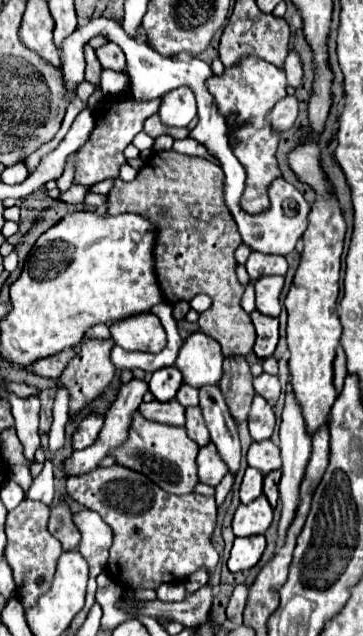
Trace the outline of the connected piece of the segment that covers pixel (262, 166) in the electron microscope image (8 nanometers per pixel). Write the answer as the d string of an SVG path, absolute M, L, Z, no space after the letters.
M249 56L241 60L239 66L225 70L223 76L213 76L209 80L209 92L215 96L215 102L223 114L237 112L239 120L237 124L245 124L241 130L233 132L231 138L237 138L239 144L233 148L235 156L247 170L247 188L241 198L241 208L249 214L259 214L267 208L267 184L281 176L275 160L275 150L277 150L277 134L271 130L267 122L267 114L285 96L285 72L277 66L271 66L269 62L263 62L255 56Z

